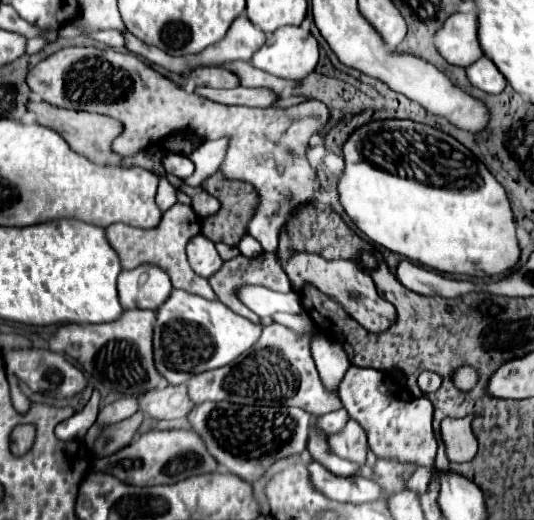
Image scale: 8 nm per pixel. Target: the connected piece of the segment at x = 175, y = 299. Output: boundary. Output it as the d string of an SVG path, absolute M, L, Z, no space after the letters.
M175 289L157 311L155 323L155 367L171 383L181 385L195 373L217 369L235 361L259 337L263 325L251 323L225 307L219 299L203 299L199 295Z

